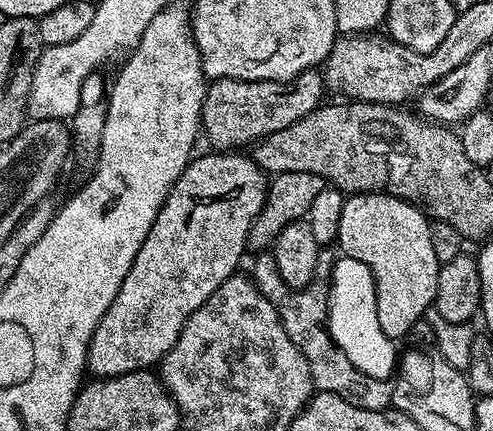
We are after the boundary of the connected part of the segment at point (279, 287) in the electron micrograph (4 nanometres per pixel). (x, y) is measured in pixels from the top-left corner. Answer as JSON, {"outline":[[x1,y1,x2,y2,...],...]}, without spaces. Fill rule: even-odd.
{"outline":[[261,250,256,253,257,261,253,264,252,279,263,295,272,297,281,316,283,326,287,330,287,338,299,346,299,350,307,358,313,386,317,392,330,392,343,402,351,402,351,406,359,406,363,410,384,412,393,402,393,385,388,379,376,380,361,373,333,343,326,325,328,318,328,295,324,291,316,292,316,287,288,288,279,278,279,270,273,261,272,251]]}

